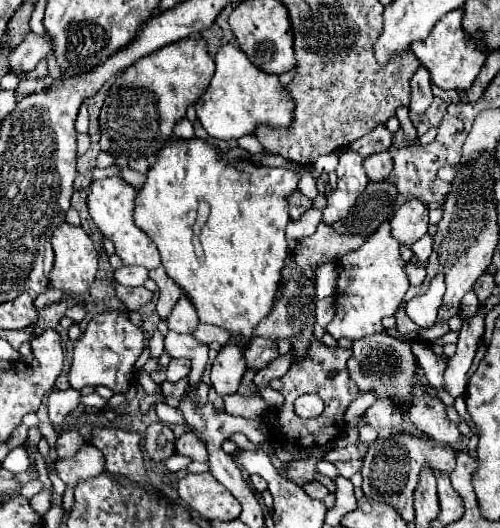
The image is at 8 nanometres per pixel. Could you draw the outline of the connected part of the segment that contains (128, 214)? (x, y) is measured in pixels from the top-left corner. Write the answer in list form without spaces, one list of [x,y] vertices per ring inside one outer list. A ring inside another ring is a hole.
[[[112,176],[112,178],[102,178],[102,180],[94,180],[88,188],[88,212],[94,220],[94,224],[100,228],[100,232],[110,238],[116,246],[116,254],[122,258],[124,264],[128,266],[144,266],[148,270],[158,268],[160,266],[160,252],[156,248],[156,244],[134,224],[134,198],[136,198],[136,190],[126,184],[120,176]]]

